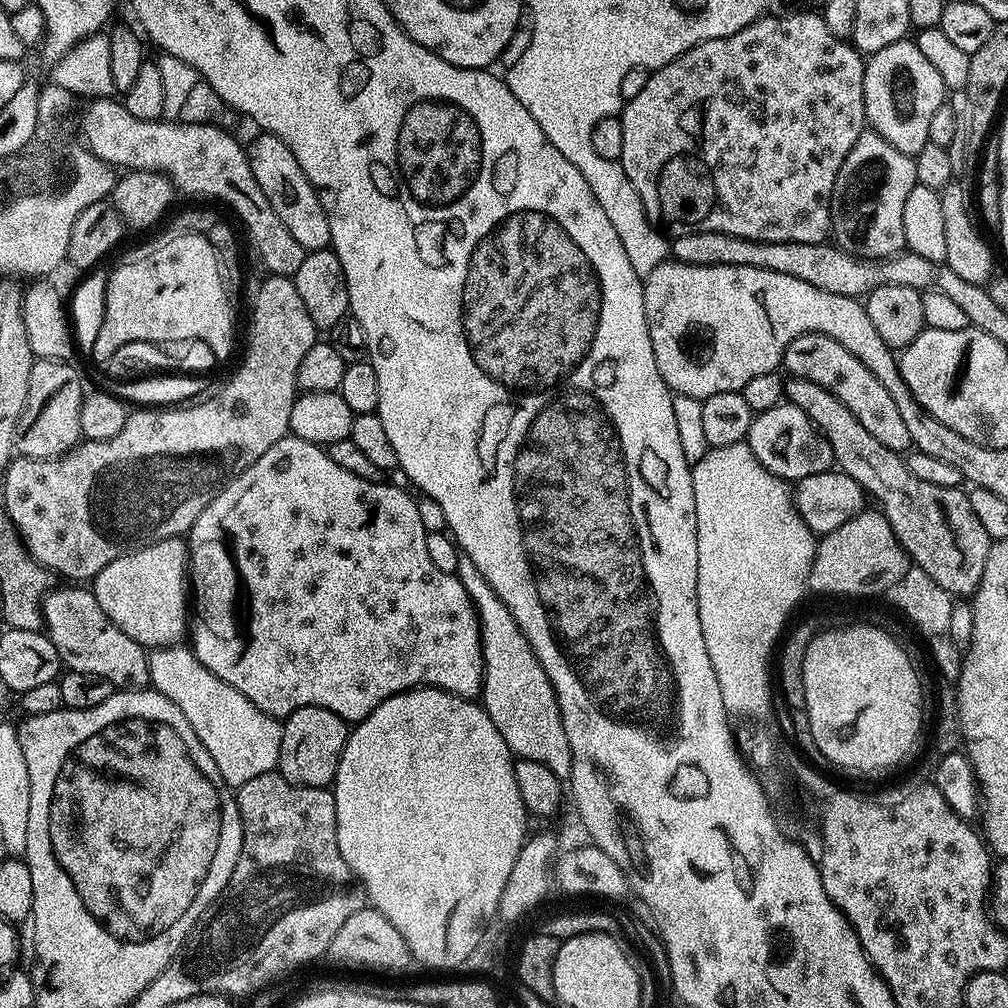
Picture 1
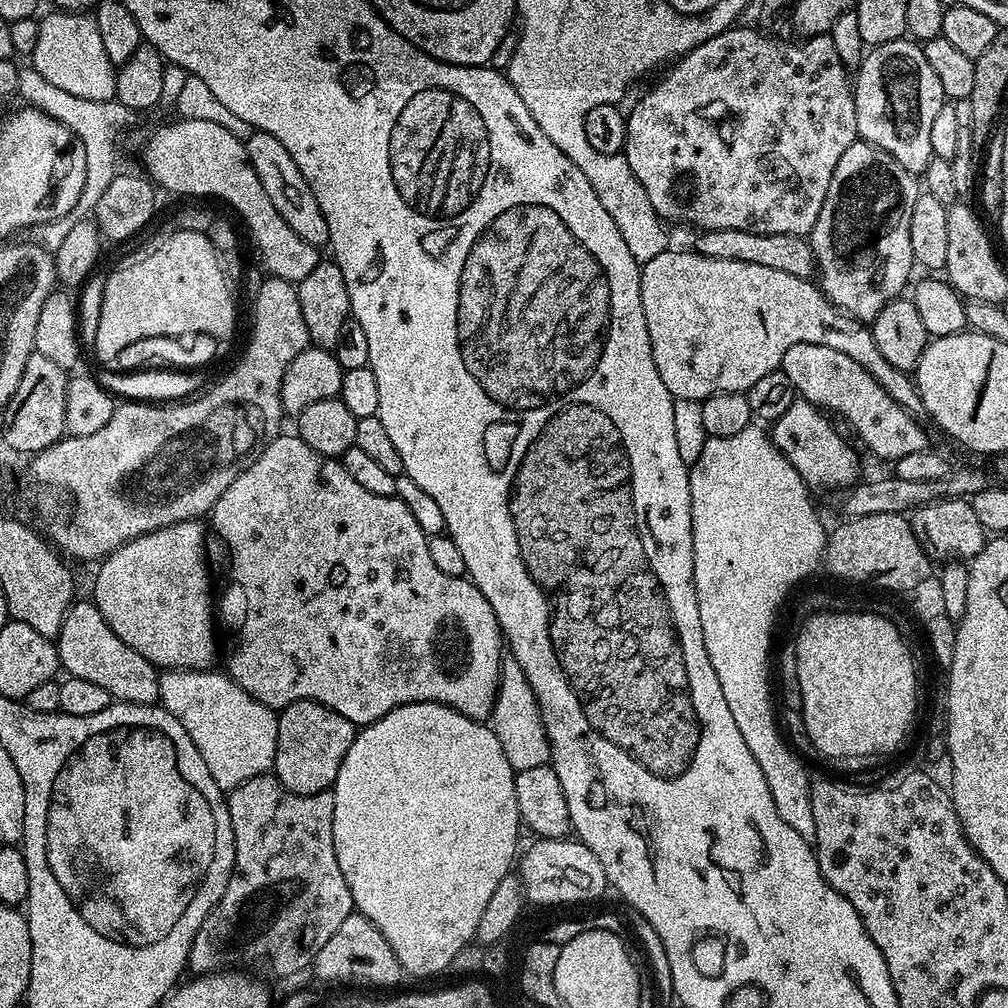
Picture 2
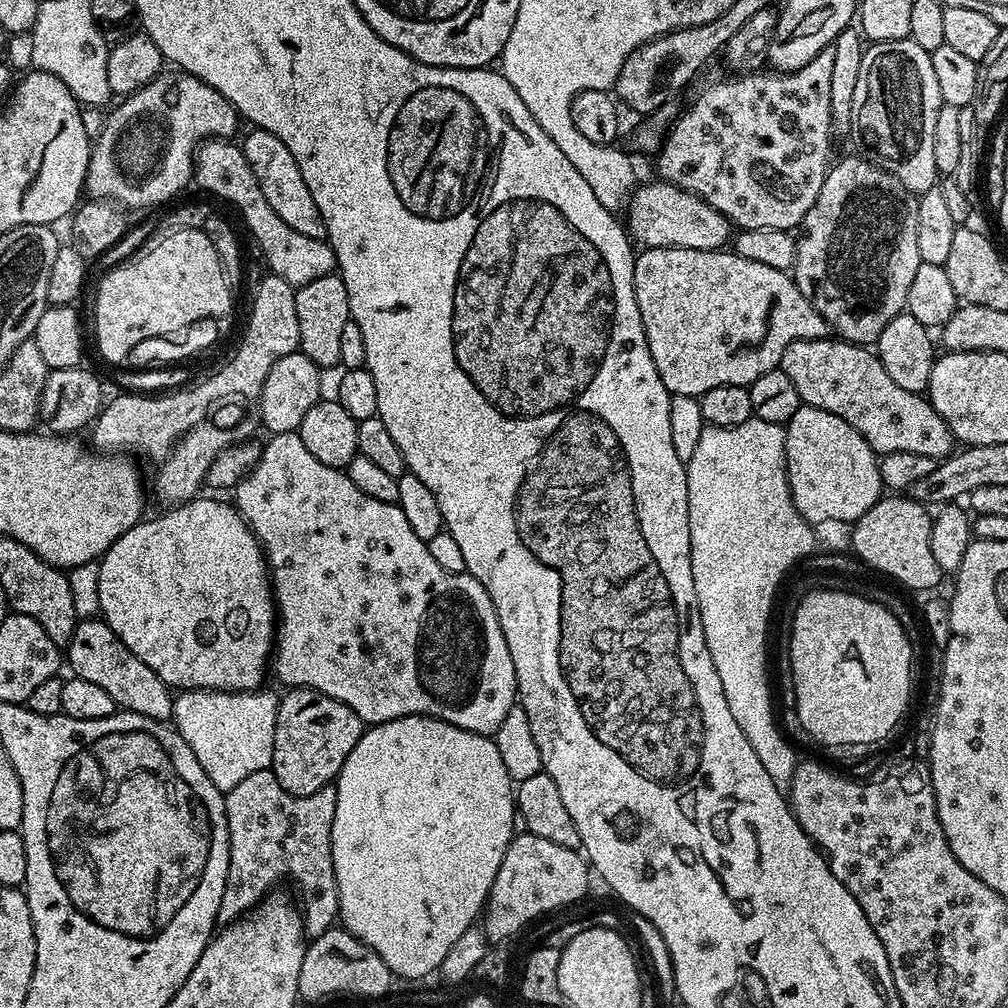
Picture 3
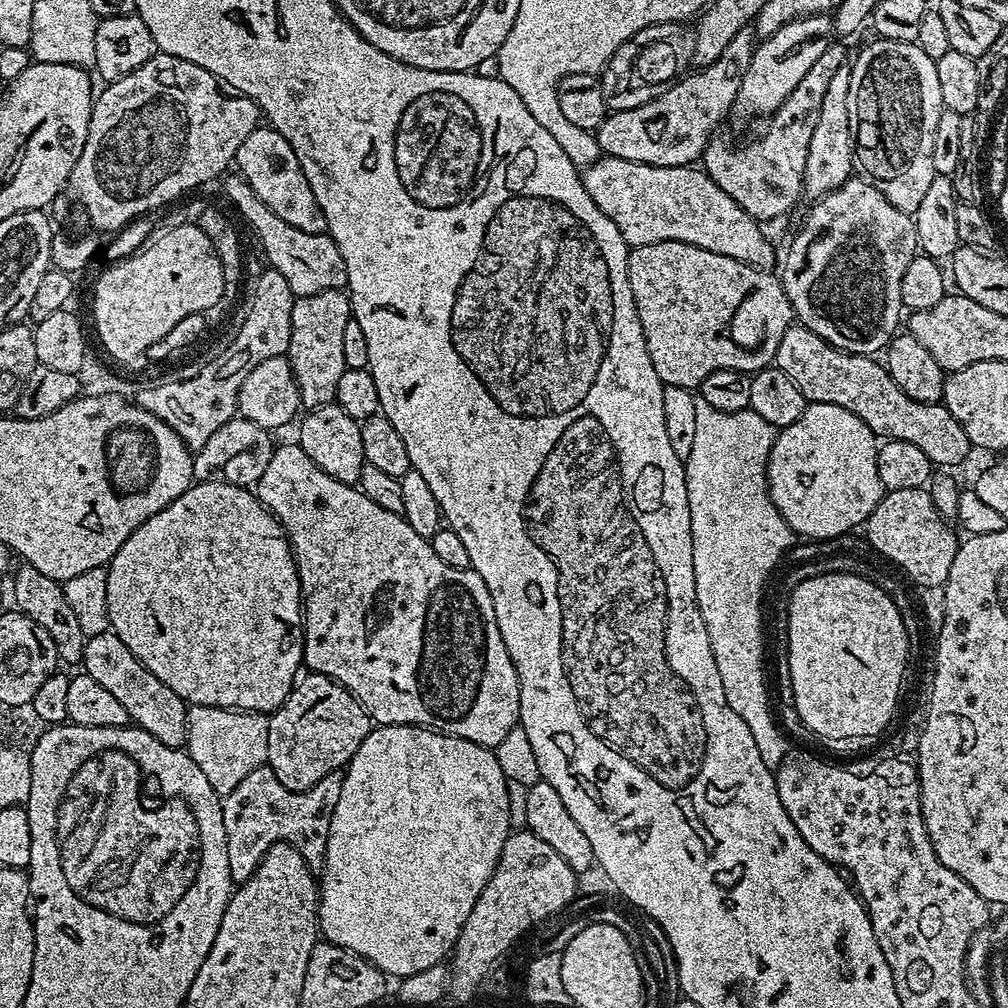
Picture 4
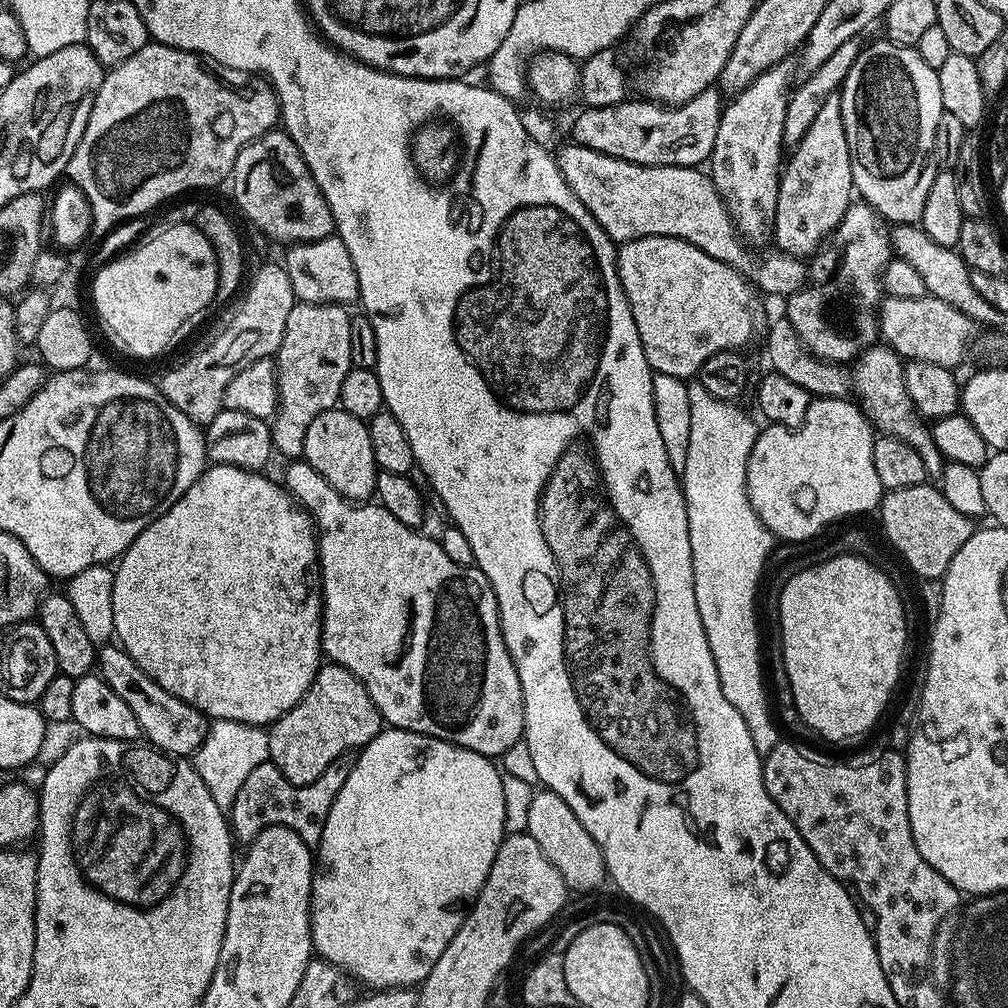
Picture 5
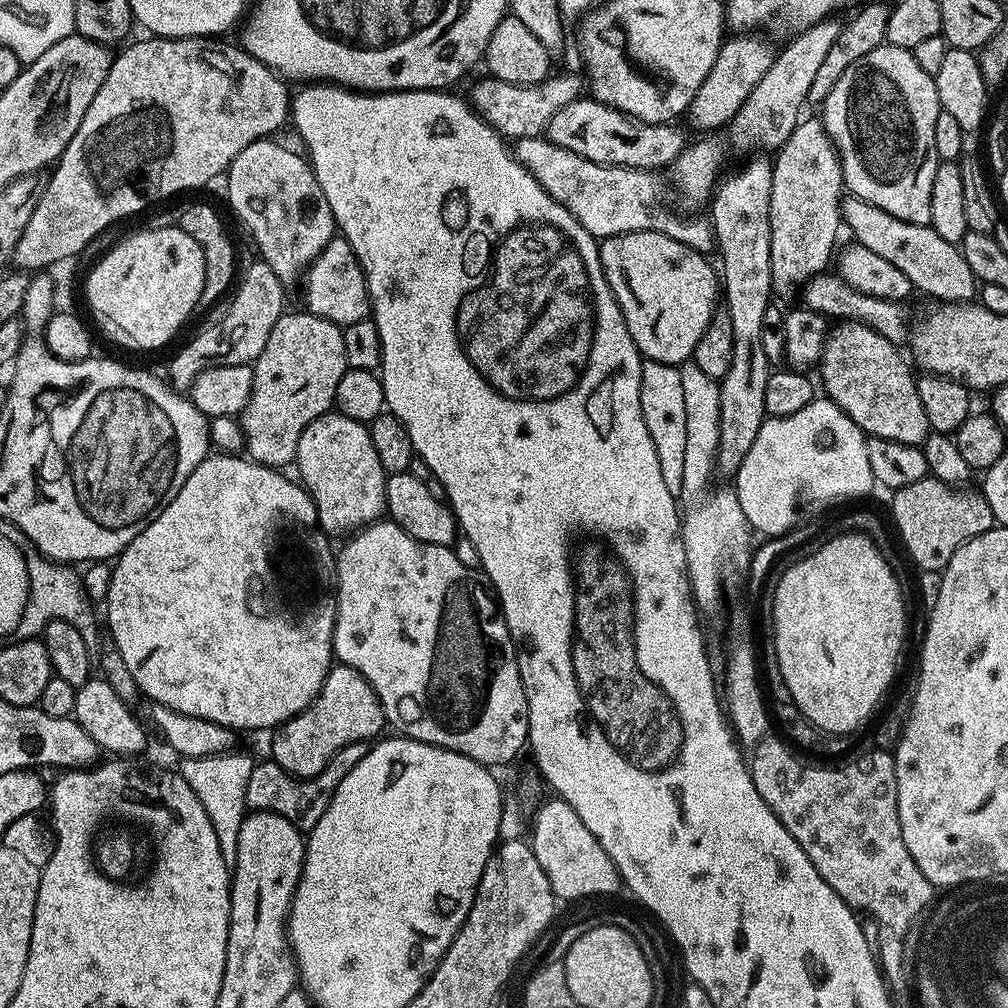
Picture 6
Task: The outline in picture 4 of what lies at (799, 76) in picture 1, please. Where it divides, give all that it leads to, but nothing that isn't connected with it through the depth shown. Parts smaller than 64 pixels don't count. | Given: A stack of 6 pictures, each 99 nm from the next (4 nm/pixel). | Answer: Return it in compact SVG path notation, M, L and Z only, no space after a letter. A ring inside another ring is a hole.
M829 43L822 58L810 66L806 78L794 86L794 94L790 94L777 112L772 113L757 144L731 148L726 141L714 138L706 146L702 157L703 171L756 220L767 222L786 215L799 202L800 196L805 195L806 158L810 154L814 126L818 126L818 113L822 110L826 89L834 79L838 66L846 63L844 48L836 43Z

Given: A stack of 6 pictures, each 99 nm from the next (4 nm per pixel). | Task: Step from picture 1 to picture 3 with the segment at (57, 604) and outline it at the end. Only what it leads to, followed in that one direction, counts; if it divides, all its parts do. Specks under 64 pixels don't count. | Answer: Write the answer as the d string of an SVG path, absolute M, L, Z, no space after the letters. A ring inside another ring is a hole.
M102 618L96 620L81 619L76 625L74 634L70 638L66 649L66 664L72 667L72 676L86 678L86 682L94 682L102 686L110 698L114 698L117 709L133 712L134 714L146 714L146 718L154 718L161 722L172 719L173 693L167 684L142 662L110 630L110 626Z

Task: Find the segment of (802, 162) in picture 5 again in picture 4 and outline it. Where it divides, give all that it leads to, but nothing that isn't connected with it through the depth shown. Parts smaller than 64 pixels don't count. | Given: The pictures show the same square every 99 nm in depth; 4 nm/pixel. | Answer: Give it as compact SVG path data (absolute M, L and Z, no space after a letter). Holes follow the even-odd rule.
M851 63L838 66L834 79L830 81L822 101L822 110L818 113L818 126L814 126L814 138L810 140L810 154L806 158L804 175L805 193L812 198L825 196L828 192L838 190L854 176L854 149L850 134L850 74Z

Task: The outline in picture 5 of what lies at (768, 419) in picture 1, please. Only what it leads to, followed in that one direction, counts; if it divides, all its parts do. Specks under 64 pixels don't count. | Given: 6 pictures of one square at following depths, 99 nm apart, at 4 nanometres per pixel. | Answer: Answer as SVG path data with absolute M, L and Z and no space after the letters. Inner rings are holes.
M822 396L813 399L802 426L787 428L781 424L768 424L757 431L746 474L748 500L777 541L793 544L812 542L835 520L860 516L863 512L875 513L879 509L886 489L882 482L878 482L878 473L874 470L876 436L873 423L864 415L859 403L851 404L850 401L839 396Z

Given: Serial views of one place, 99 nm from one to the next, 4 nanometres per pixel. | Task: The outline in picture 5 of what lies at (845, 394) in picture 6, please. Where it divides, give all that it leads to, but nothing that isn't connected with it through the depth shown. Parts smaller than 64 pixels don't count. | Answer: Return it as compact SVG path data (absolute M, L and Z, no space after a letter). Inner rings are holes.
M875 344L857 357L854 367L852 388L859 396L857 399L861 402L864 415L883 435L897 437L900 441L914 446L922 457L923 465L926 466L928 480L940 482L947 463L937 449L929 427L923 422L909 398L905 384L903 359L887 345Z

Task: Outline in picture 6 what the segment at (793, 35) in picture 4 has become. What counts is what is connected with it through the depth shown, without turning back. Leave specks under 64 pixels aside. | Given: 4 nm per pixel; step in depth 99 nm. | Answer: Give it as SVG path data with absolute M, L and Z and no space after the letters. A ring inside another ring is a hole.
M758 154L753 160L748 160L741 166L740 172L732 172L728 177L717 183L715 193L710 200L712 216L710 223L714 233L718 252L724 255L724 272L722 268L722 292L728 296L728 315L732 319L732 333L734 334L734 358L730 364L730 370L720 385L720 450L717 457L717 465L721 473L728 476L735 475L740 468L742 458L754 446L754 438L758 438L758 430L766 418L766 382L770 371L770 361L764 345L764 334L768 310L773 303L772 288L772 262L770 260L770 186L774 186L774 174L772 173L772 160L767 155Z

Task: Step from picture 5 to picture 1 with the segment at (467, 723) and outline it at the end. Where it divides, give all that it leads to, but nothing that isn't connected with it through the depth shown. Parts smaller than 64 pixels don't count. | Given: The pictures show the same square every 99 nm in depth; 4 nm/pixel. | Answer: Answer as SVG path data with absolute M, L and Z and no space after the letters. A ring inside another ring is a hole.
M289 434L274 442L262 458L237 474L194 522L196 536L204 536L204 540L212 540L212 536L228 536L228 540L232 540L232 548L236 548L236 564L240 564L244 584L248 584L248 592L252 592L252 620L248 620L248 648L252 648L252 652L244 648L244 656L240 656L240 660L212 660L212 656L204 656L204 665L218 674L222 682L230 682L238 694L246 694L258 710L277 718L287 718L299 708L318 706L338 714L346 722L359 722L382 706L386 698L421 686L441 688L467 700L479 697L484 687L484 659L476 608L468 599L459 576L446 574L430 562L430 553L426 550L428 533L419 518L417 501L409 492L389 482L366 482L366 478L358 478L350 474L350 470L337 466L321 445L311 444L297 436ZM268 528L280 528L280 568L276 565L276 548L272 545L272 532Z

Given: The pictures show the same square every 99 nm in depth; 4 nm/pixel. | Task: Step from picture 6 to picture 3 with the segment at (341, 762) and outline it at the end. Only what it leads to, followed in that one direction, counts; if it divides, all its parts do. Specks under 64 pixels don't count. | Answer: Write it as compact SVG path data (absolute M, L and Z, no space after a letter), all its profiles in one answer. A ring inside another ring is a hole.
M258 770L258 774L250 774L243 782L238 782L227 792L224 797L224 813L228 823L228 841L230 842L230 862L228 863L228 873L226 874L226 890L222 894L222 906L218 906L216 915L217 925L225 926L232 923L233 920L240 919L245 912L251 912L265 896L273 891L275 884L280 884L283 880L289 880L290 883L296 884L300 891L298 895L298 907L304 918L304 930L309 937L315 938L321 936L327 928L333 927L337 923L340 915L340 903L338 902L338 882L334 874L334 858L332 857L332 823L334 822L334 810L336 809L336 789L329 786L318 790L309 796L295 796L286 790L278 782L278 778L271 770Z

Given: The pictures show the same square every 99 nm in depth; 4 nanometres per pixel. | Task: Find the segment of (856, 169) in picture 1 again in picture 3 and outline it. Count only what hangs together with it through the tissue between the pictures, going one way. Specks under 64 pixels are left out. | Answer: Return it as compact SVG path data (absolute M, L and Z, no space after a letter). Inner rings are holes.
M860 156L837 159L829 167L822 190L798 229L796 261L792 263L790 275L798 290L806 294L814 310L822 314L829 329L839 339L847 340L849 344L872 346L882 330L886 330L890 318L905 311L914 273L921 264L918 254L918 196L906 190L894 174Z

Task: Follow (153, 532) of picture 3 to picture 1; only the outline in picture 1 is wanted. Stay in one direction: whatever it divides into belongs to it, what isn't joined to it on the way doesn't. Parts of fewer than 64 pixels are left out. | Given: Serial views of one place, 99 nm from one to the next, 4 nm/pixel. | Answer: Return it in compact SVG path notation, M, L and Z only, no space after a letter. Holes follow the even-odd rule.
M171 536L162 542L154 542L137 552L128 552L122 558L110 562L91 581L90 590L98 598L98 606L134 642L141 644L145 650L153 648L171 648L185 639L190 628L190 592L186 587L186 569L189 567L189 547L179 536Z

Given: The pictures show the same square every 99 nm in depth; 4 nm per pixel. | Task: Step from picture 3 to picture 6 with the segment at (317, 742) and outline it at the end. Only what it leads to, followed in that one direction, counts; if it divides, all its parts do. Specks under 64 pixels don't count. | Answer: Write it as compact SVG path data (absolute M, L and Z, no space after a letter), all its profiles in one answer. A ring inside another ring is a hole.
M336 662L328 669L316 697L300 713L275 729L270 756L292 776L316 776L335 752L347 744L379 737L383 728L386 728L384 707L368 679L349 664Z

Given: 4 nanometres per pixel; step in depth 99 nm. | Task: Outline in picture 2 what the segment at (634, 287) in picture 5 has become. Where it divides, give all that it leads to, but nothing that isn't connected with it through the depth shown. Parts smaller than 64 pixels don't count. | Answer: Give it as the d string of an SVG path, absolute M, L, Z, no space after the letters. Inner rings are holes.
M669 250L650 258L640 270L640 297L642 314L646 318L646 330L650 334L650 346L658 375L666 382L666 390L677 400L704 401L707 396L719 392L747 393L758 378L777 371L790 346L810 342L818 346L830 346L854 358L898 406L917 418L925 415L924 403L916 388L915 379L909 373L898 370L886 362L886 357L874 342L871 327L865 321L854 318L849 312L836 308L824 297L811 279L794 278L782 270L770 270L770 266L754 266L754 262L734 262L726 258L706 258L694 250L675 252Z

